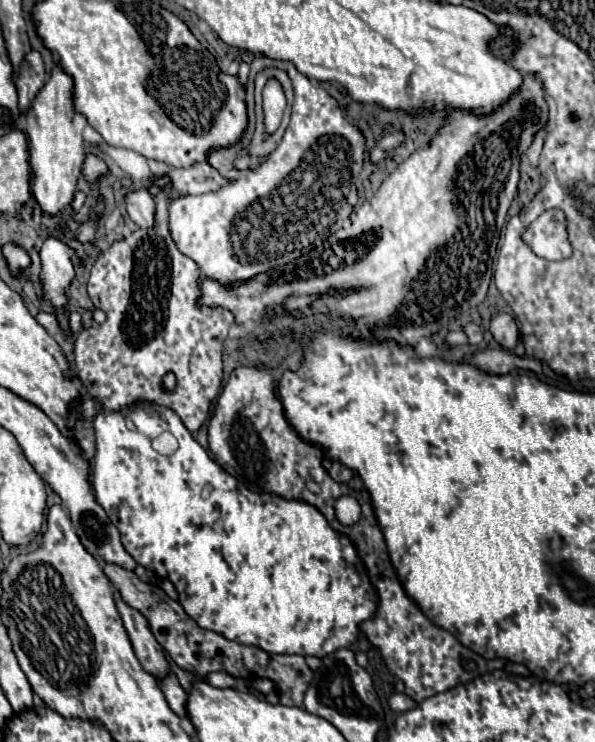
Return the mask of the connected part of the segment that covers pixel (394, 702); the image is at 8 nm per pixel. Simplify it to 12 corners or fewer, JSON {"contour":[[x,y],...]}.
{"contour":[[394,693],[390,707],[398,713],[416,707],[406,693]]}

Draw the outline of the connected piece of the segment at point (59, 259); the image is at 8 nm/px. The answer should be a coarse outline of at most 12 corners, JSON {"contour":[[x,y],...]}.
{"contour":[[56,237],[40,251],[44,297],[68,331],[66,289],[74,279],[74,251]]}

